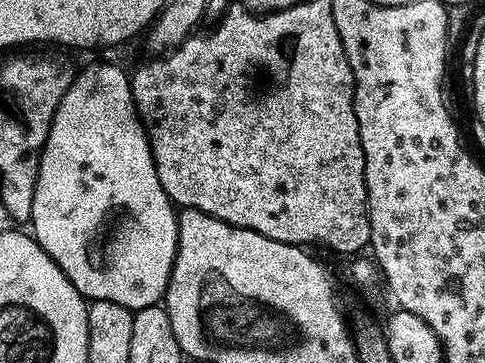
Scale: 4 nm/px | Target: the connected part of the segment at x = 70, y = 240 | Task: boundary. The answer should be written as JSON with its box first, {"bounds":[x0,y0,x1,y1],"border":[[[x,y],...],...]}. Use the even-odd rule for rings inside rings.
{"bounds":[28,63,179,312],"border":[[[90,63],[83,71],[79,70],[70,82],[68,93],[60,101],[54,114],[54,120],[48,133],[48,141],[42,150],[42,160],[38,166],[38,180],[36,181],[36,197],[32,197],[32,213],[28,220],[32,225],[35,241],[60,265],[64,277],[76,285],[82,298],[87,301],[116,301],[116,305],[124,305],[129,311],[135,312],[145,307],[153,307],[163,302],[166,286],[172,273],[172,265],[178,248],[178,217],[179,212],[175,204],[170,202],[168,193],[164,193],[164,185],[160,185],[160,177],[156,173],[154,158],[150,152],[150,140],[146,137],[146,130],[138,118],[138,110],[134,108],[134,98],[130,88],[130,75],[122,67],[114,63]]]}

